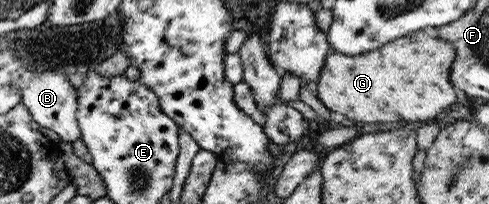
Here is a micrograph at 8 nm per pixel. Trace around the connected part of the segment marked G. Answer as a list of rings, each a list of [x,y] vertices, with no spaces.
[[[416,31],[383,44],[379,50],[371,50],[361,56],[345,56],[329,50],[313,92],[317,99],[330,111],[339,112],[348,120],[357,122],[417,122],[429,120],[441,114],[447,106],[455,104],[459,92],[449,84],[449,66],[455,60],[453,47],[438,37],[429,38],[423,31]]]

